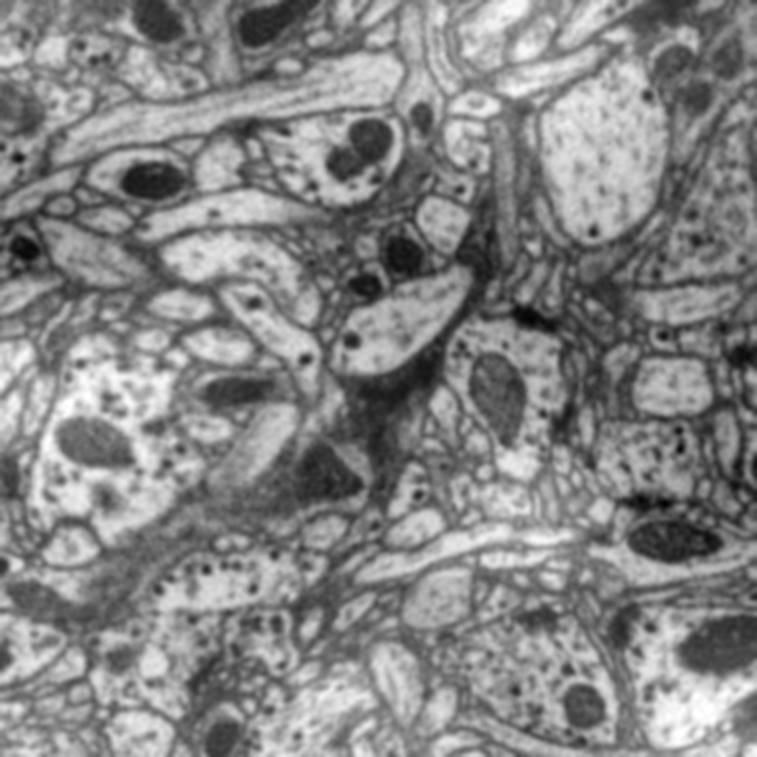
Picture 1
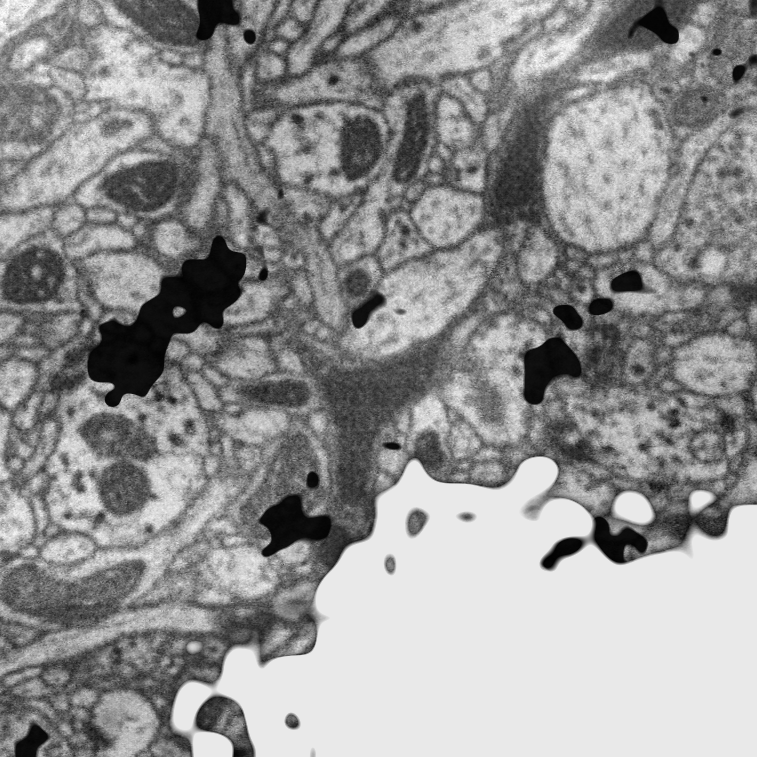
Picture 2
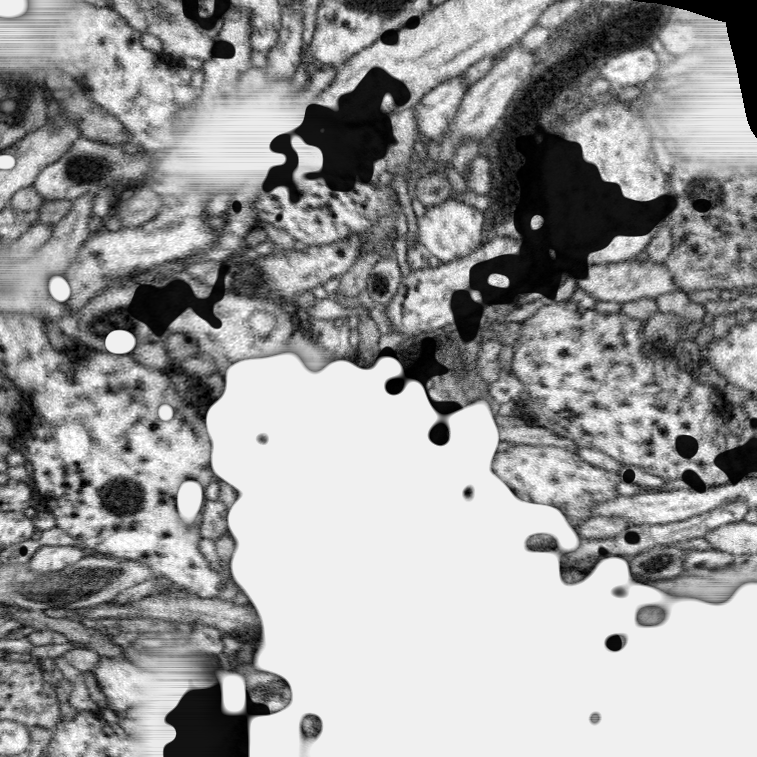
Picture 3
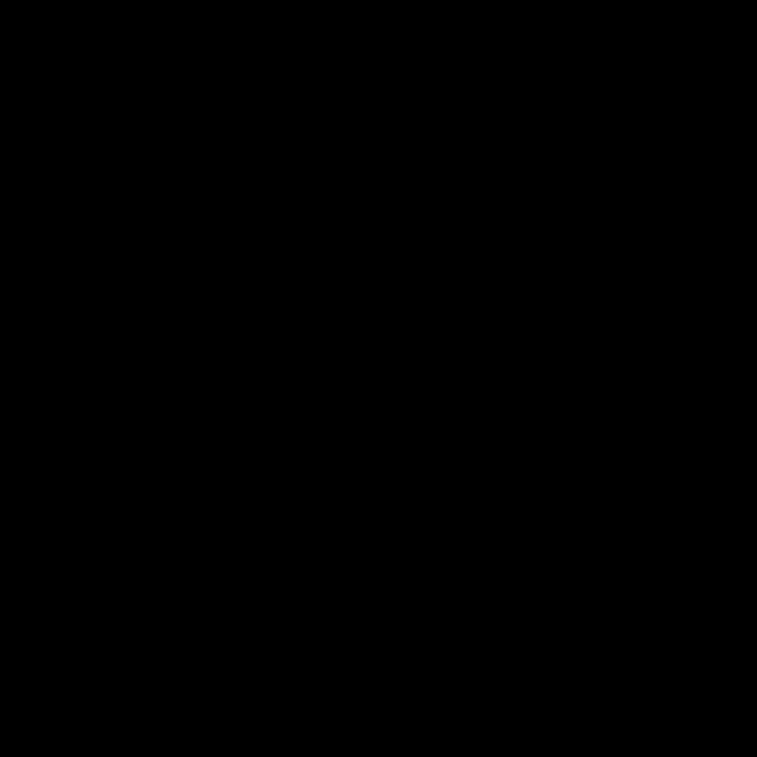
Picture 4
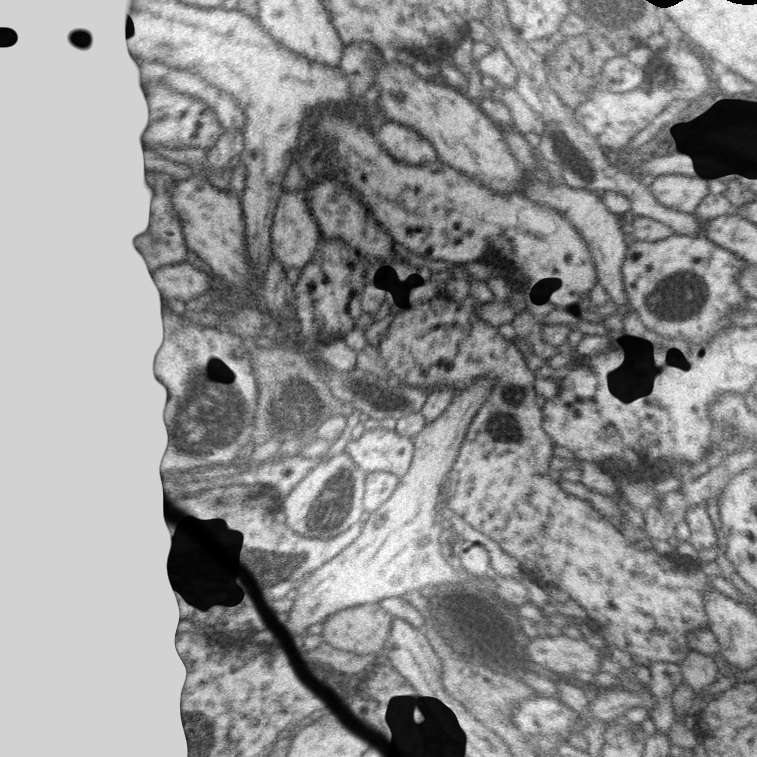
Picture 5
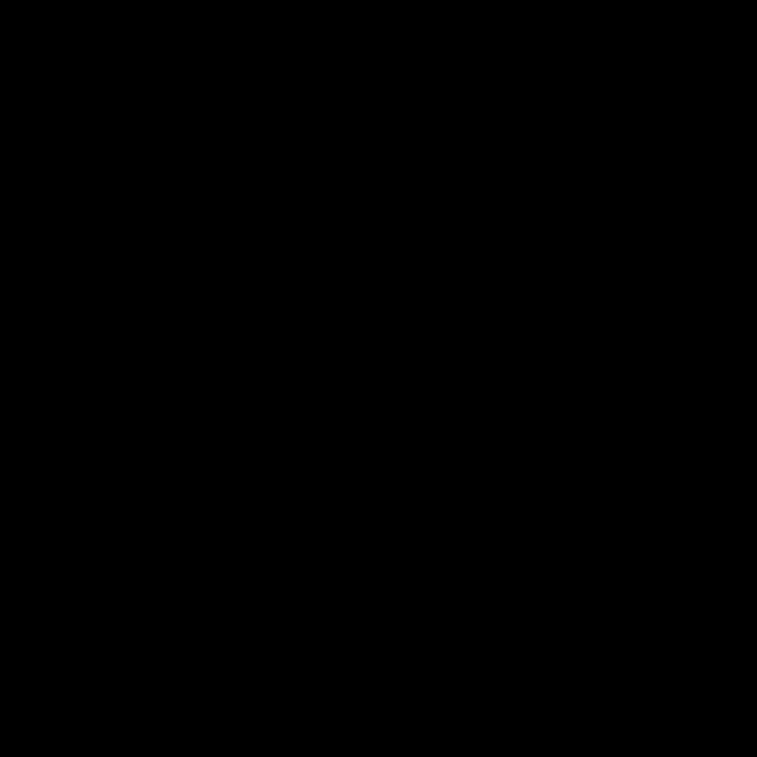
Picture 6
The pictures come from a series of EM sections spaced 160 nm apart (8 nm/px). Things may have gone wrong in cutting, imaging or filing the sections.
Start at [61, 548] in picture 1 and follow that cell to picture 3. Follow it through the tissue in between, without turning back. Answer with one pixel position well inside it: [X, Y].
[51, 559]

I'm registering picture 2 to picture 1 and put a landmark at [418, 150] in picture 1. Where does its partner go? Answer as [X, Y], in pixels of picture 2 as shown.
[415, 144]

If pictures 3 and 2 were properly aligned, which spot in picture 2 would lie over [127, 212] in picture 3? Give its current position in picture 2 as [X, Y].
[147, 223]

